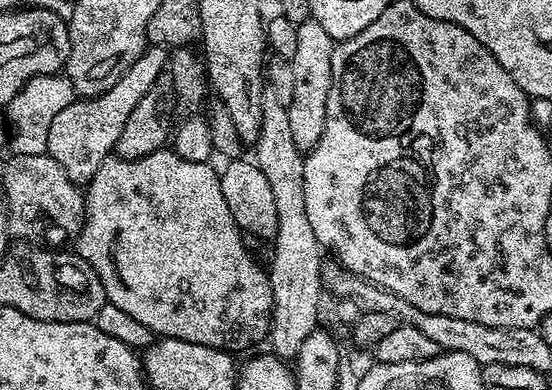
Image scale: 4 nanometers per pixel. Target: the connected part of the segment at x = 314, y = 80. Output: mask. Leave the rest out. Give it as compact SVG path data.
M310 18L296 28L298 42L294 48L291 65L294 69L294 97L290 97L288 116L294 145L310 153L322 141L322 129L326 129L326 97L330 97L332 80L332 48L334 40L316 19Z

